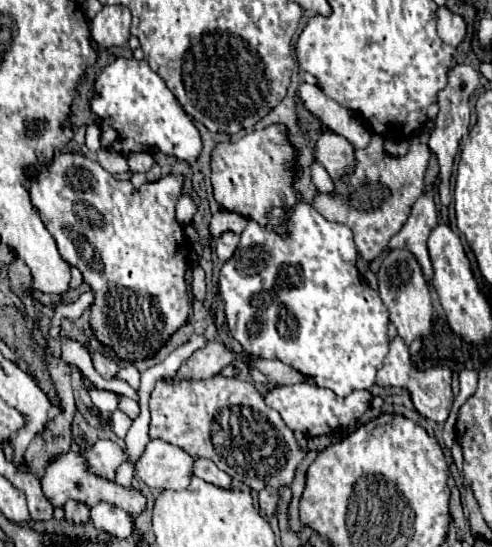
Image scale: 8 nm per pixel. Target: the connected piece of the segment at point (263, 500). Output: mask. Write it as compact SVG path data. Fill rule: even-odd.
M264 487L258 493L258 505L266 515L274 515L276 505L278 505L278 491L274 487Z

